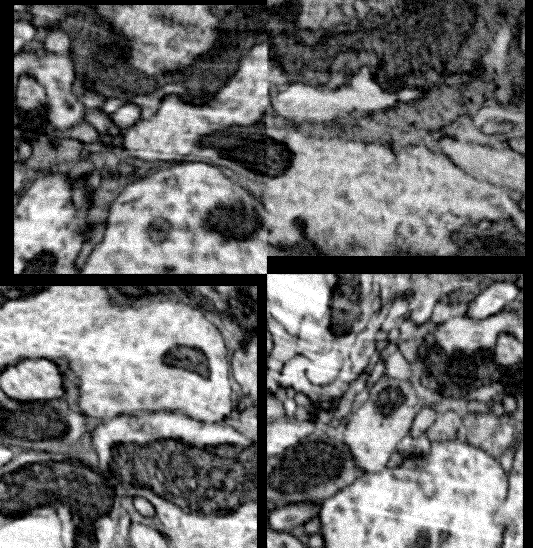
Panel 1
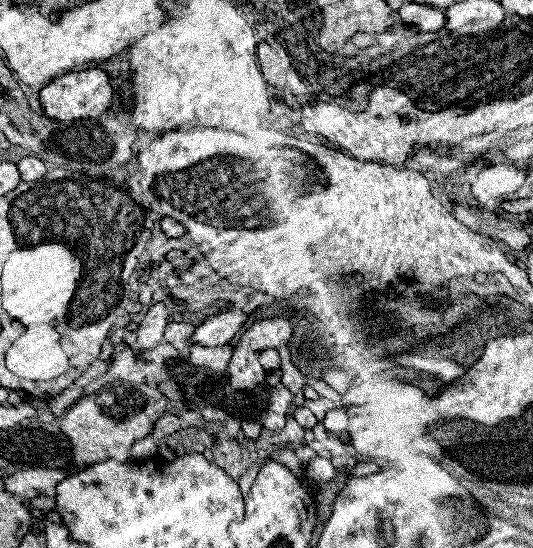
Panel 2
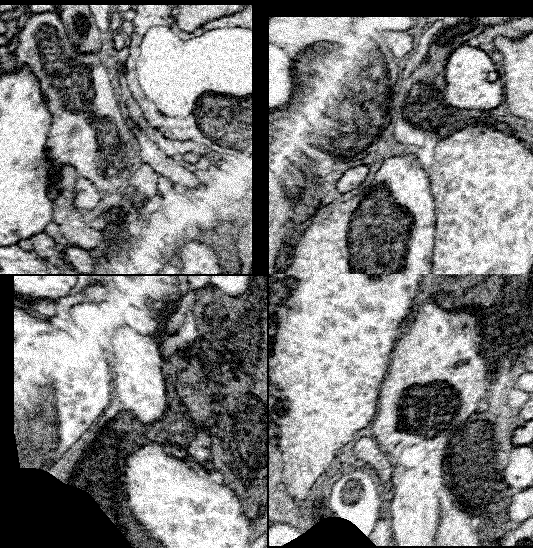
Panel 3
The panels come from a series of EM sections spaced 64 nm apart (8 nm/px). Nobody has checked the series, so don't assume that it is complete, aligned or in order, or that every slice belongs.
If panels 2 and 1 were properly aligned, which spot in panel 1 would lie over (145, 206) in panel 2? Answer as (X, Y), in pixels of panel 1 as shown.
(113, 482)

